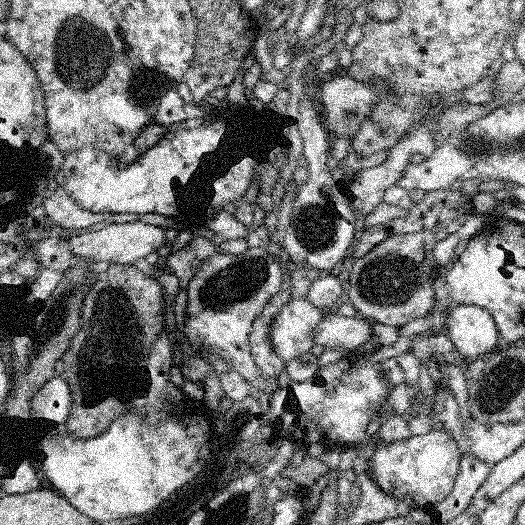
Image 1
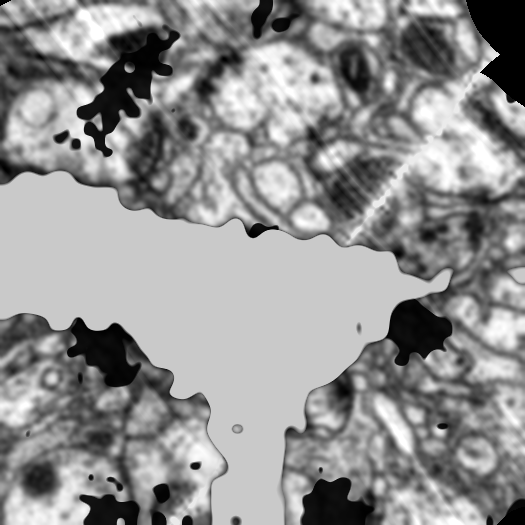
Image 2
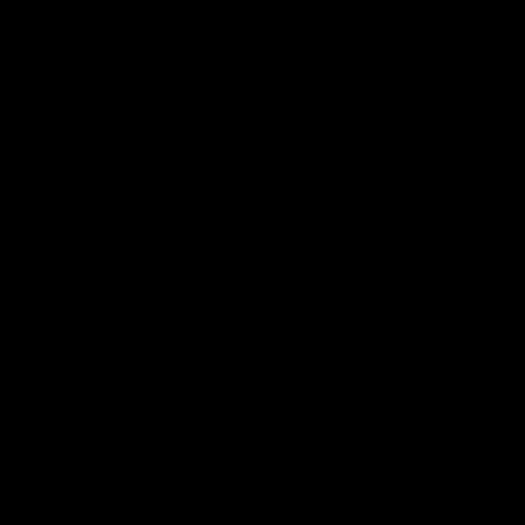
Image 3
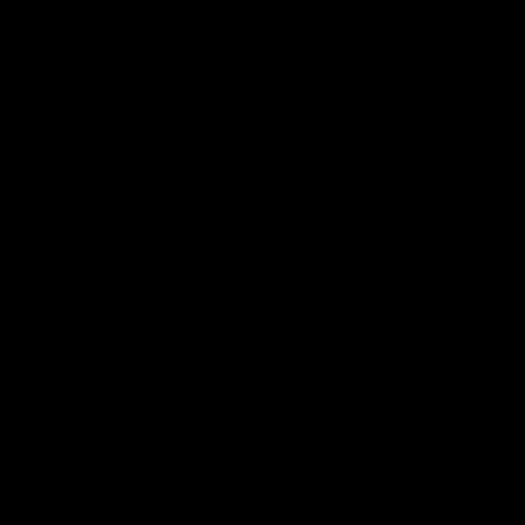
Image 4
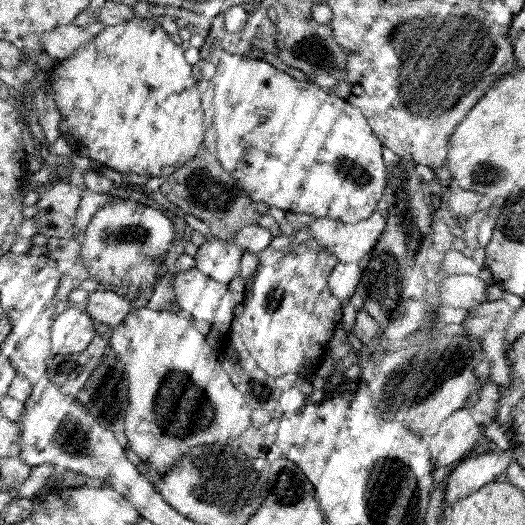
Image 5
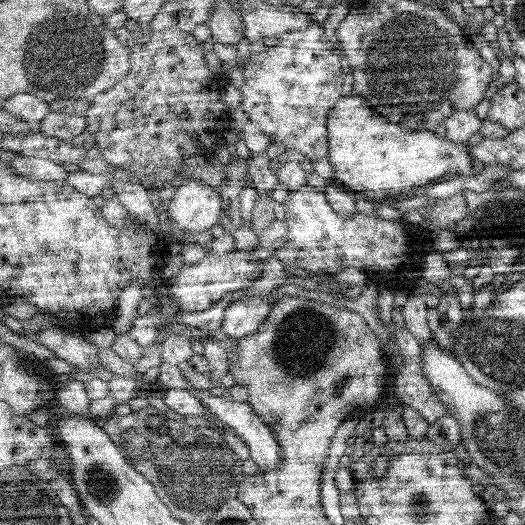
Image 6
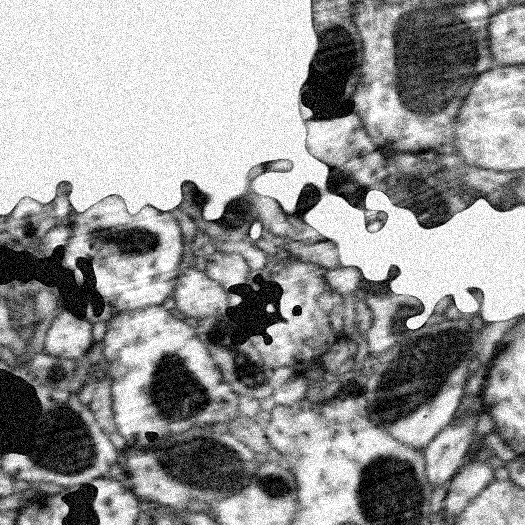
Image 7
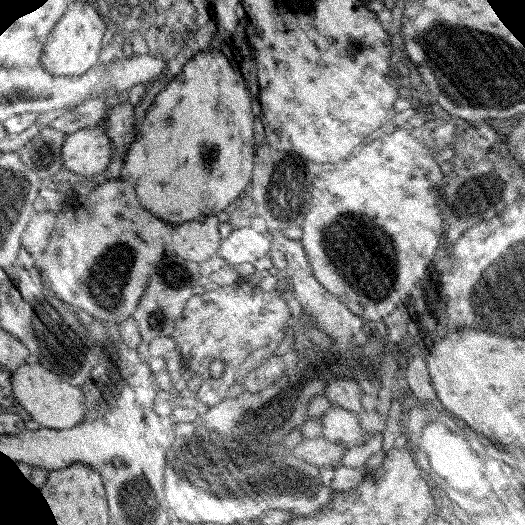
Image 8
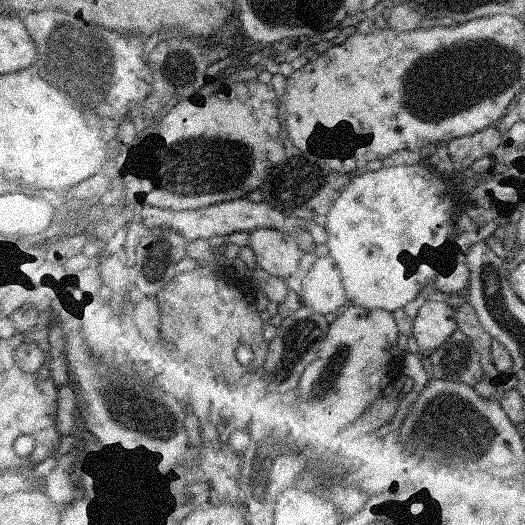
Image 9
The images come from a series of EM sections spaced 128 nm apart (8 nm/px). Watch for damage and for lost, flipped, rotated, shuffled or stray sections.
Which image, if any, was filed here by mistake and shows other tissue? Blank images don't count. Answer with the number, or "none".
6

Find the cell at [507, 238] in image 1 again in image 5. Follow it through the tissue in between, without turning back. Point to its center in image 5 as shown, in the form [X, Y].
[57, 430]

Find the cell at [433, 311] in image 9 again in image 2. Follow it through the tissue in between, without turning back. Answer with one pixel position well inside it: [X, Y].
[434, 108]

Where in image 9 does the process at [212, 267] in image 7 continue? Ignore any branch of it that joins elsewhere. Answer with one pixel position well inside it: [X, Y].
[278, 253]

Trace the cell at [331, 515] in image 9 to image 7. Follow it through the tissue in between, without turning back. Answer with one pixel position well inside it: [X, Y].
[258, 514]

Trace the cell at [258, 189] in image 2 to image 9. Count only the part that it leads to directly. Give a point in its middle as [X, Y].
[323, 291]

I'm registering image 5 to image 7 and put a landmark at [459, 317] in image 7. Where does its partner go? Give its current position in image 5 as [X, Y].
[462, 327]

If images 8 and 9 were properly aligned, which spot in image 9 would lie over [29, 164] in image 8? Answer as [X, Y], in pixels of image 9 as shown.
[457, 373]

